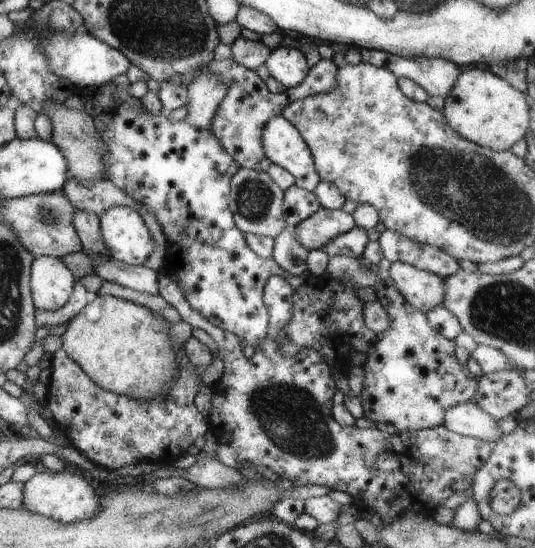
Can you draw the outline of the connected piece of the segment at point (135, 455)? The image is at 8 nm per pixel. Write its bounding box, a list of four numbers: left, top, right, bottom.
[45,345,210,472]

